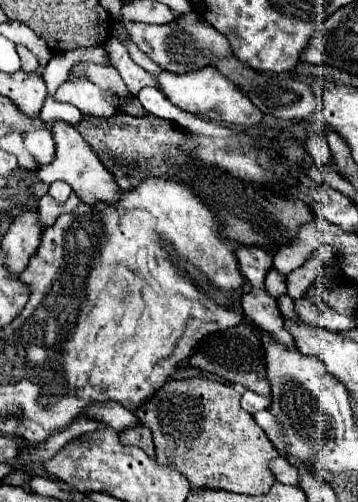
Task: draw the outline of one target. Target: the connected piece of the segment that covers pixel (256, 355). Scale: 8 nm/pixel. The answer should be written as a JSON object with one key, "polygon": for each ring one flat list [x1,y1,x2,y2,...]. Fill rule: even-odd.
{"polygon":[[241,322,229,330,221,330,215,334,205,336,193,350,193,354,187,360,189,366,211,372,221,376,227,384,241,384,243,388,257,392,261,396,271,394,271,386,267,380,267,362,261,346,261,334,259,328,251,322]]}

